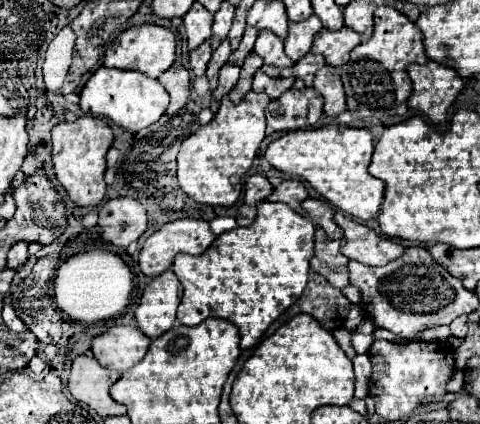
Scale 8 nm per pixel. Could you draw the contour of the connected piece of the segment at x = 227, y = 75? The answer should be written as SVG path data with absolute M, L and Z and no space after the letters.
M225 64L219 72L219 86L217 90L213 92L213 106L217 106L221 102L221 98L225 94L229 94L229 90L237 84L239 80L239 66L233 66L233 64Z

